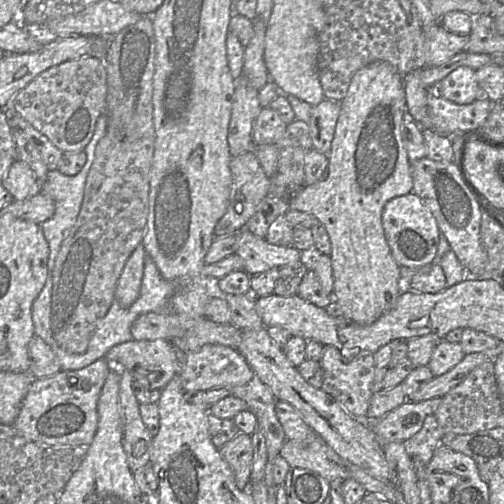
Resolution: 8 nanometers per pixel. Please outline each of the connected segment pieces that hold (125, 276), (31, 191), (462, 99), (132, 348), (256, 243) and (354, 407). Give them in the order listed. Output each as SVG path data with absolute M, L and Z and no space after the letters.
M140 243L127 260L117 282L114 298L123 307L130 307L138 298L144 273L146 251Z
M14 160L1 184L14 200L24 200L42 192L33 170L20 160Z
M463 66L436 83L429 93L439 95L455 104L465 105L476 100L478 88L475 70Z
M156 339L151 341L144 341L144 340L134 340L124 342L122 344L116 345L112 347L105 355L104 359L109 363L109 369L110 369L110 363L117 364L119 368L124 368L127 370L133 377L134 380L139 381L144 387L152 390L159 390L161 391L173 378L173 376L178 372L178 366L179 366L179 352L176 348L172 345L172 343L165 339Z
M246 228L237 234L236 253L244 262L244 271L250 276L274 267L282 267L302 259L302 254L294 247L270 244L265 238L253 235Z
M324 346L324 352L319 362L323 371L321 389L341 404L357 422L369 428L367 411L373 395L372 386L375 376L373 355L347 358L337 348Z

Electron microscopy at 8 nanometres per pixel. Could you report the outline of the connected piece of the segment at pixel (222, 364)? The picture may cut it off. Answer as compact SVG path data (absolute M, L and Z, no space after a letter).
M205 344L195 351L183 354L179 370L182 386L185 392L199 392L211 389L227 389L231 396L242 399L257 418L258 428L266 439L267 464L263 481L268 487L274 487L277 496L277 487L272 475L272 464L279 455L286 436L282 425L276 416L276 398L270 389L261 381L256 373L247 364L245 358L230 347L220 344Z

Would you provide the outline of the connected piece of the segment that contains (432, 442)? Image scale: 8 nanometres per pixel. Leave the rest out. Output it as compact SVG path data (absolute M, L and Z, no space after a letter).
M429 415L425 418L420 431L403 444L412 460L427 466L435 449L441 444L443 436L444 433L436 417Z

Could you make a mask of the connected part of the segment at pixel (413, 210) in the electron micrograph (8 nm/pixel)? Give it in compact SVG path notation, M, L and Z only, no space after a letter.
M409 193L388 201L382 212L382 226L392 256L399 266L419 270L432 264L441 231L431 211L416 194Z

